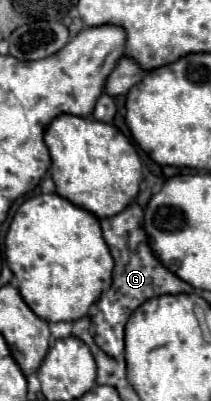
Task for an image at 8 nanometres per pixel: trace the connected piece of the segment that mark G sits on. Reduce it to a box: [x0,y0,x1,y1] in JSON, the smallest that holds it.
[90,202,192,358]

